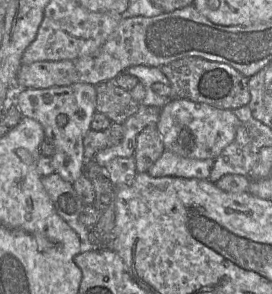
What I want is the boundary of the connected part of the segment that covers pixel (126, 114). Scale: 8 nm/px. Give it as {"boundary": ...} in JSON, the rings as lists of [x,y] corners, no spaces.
{"boundary":[[[106,81],[96,87],[96,111],[107,116],[113,123],[124,123],[140,108],[141,103],[135,101],[130,92]]]}

